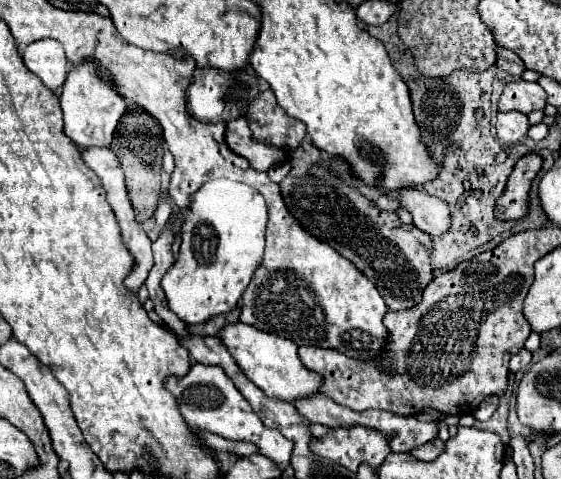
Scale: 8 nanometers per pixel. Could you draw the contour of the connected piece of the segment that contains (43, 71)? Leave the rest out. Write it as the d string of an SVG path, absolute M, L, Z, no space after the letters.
M33 41L33 45L23 49L23 61L27 69L39 75L49 89L59 89L67 77L67 57L59 41Z

